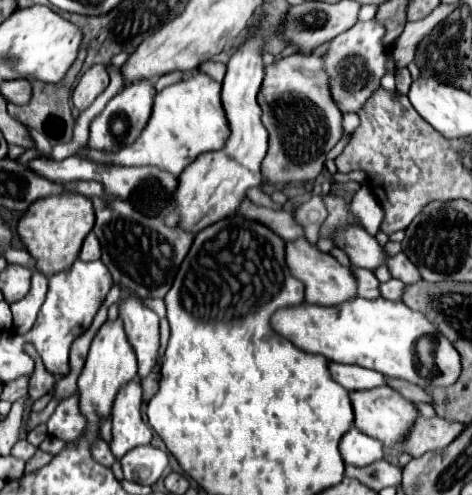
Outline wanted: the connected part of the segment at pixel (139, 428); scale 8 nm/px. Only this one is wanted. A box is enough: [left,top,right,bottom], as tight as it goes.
[110,380,152,460]

